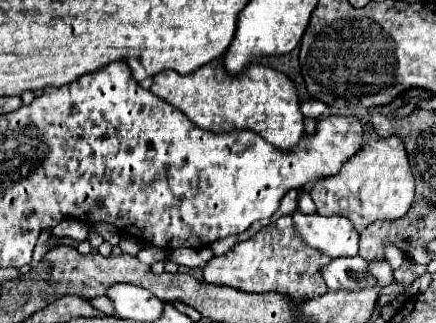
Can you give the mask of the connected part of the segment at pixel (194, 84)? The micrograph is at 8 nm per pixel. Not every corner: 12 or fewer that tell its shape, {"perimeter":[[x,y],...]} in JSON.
{"perimeter":[[223,61],[151,91],[211,133],[249,129],[285,153],[305,133],[287,75]]}

